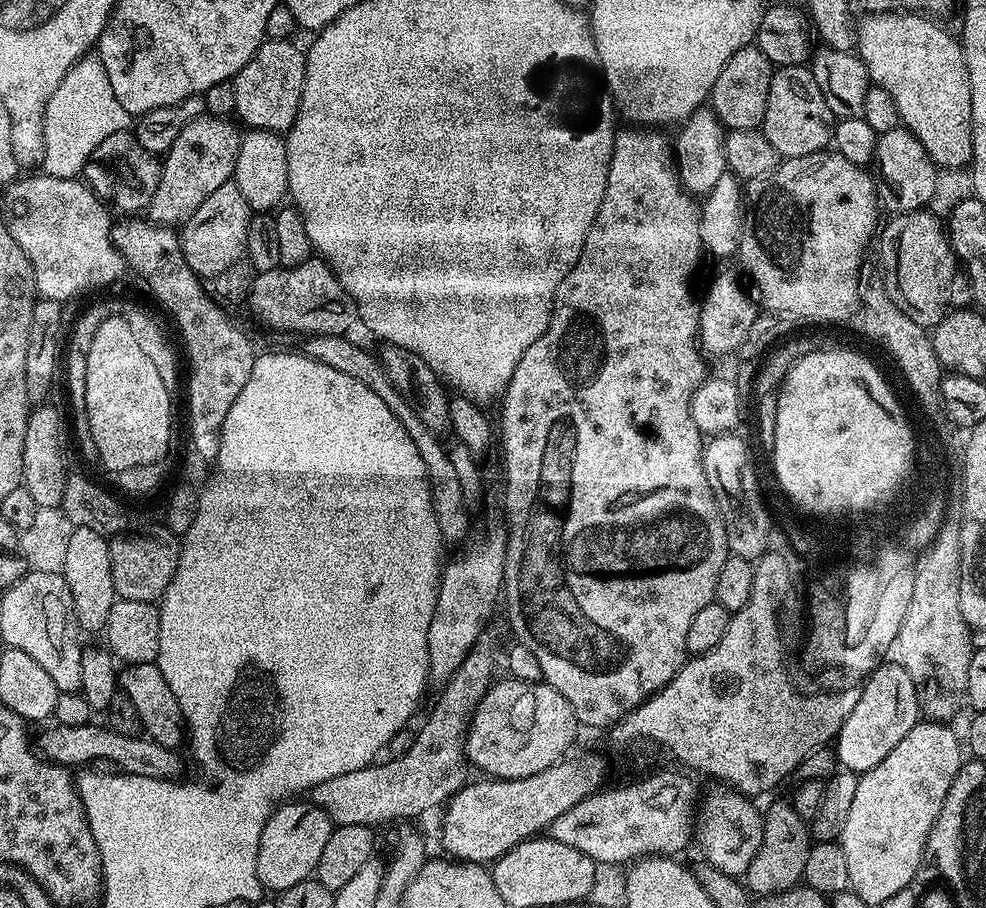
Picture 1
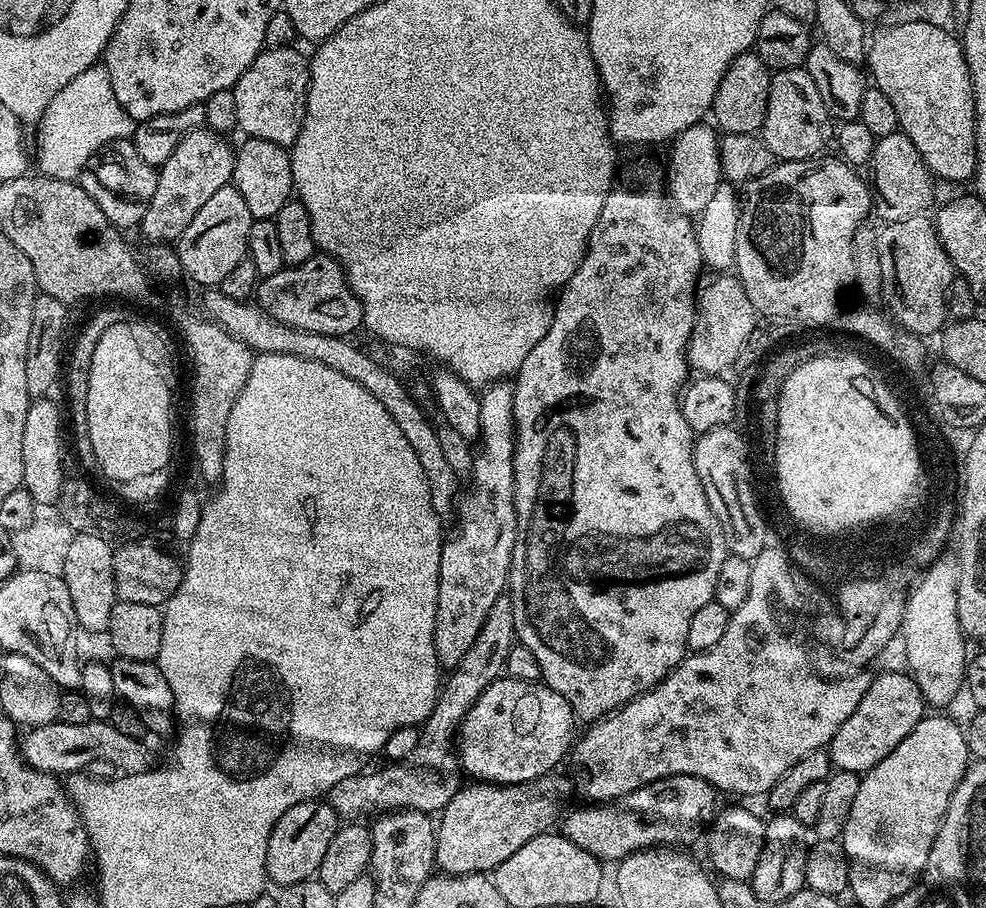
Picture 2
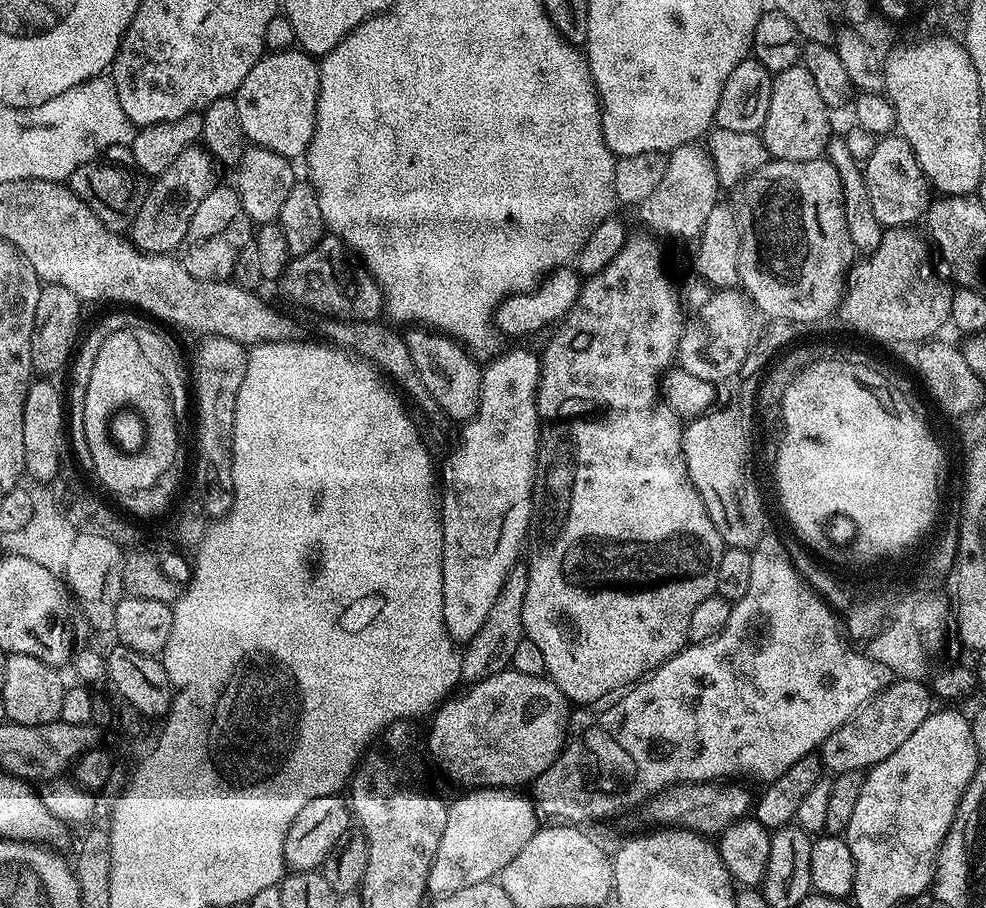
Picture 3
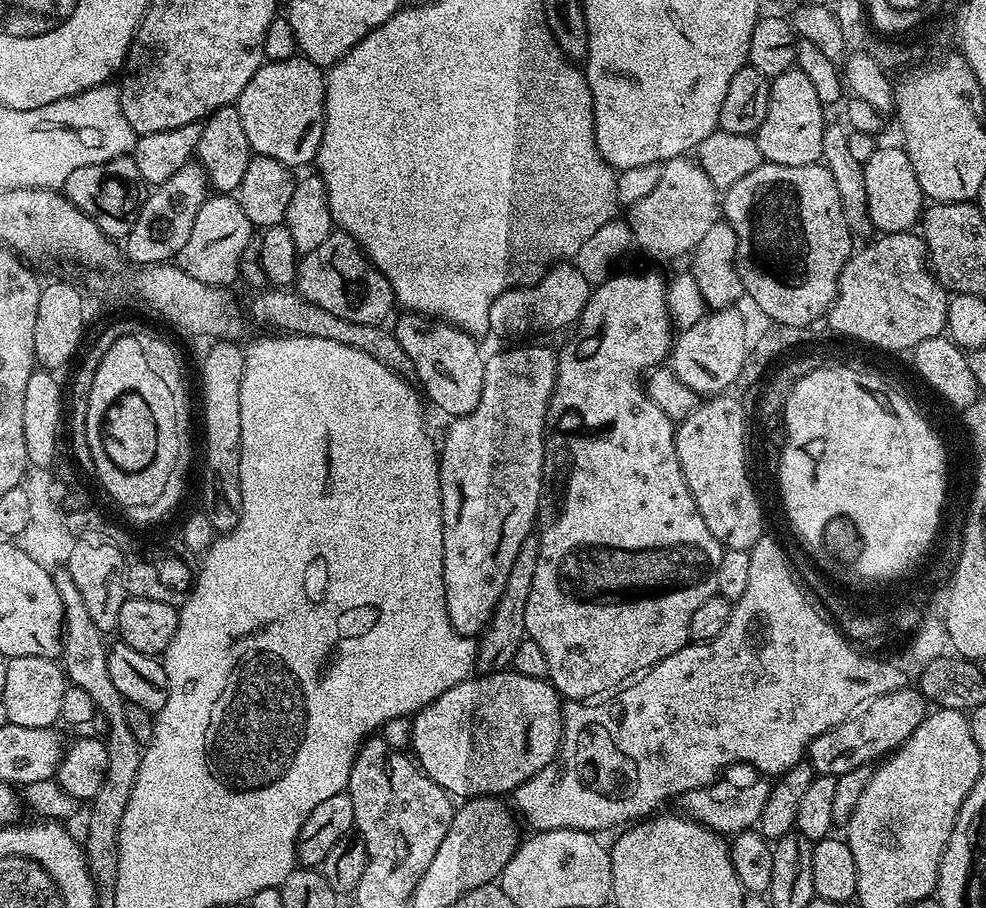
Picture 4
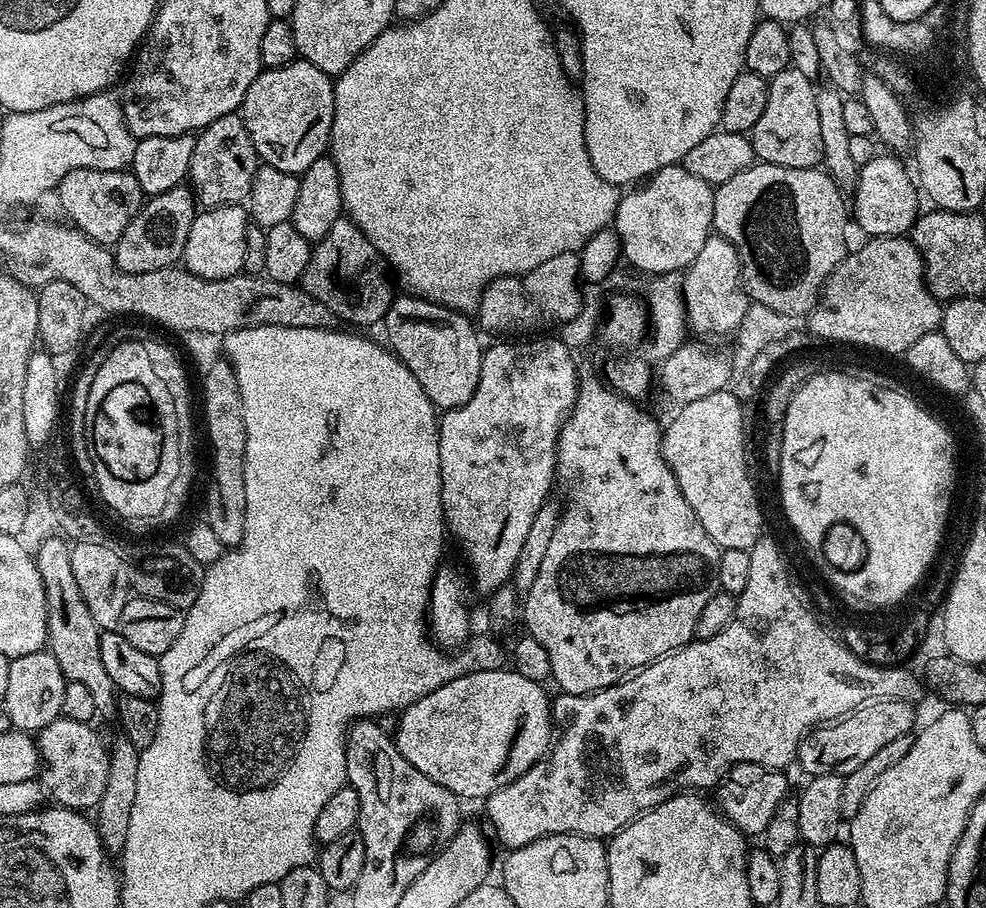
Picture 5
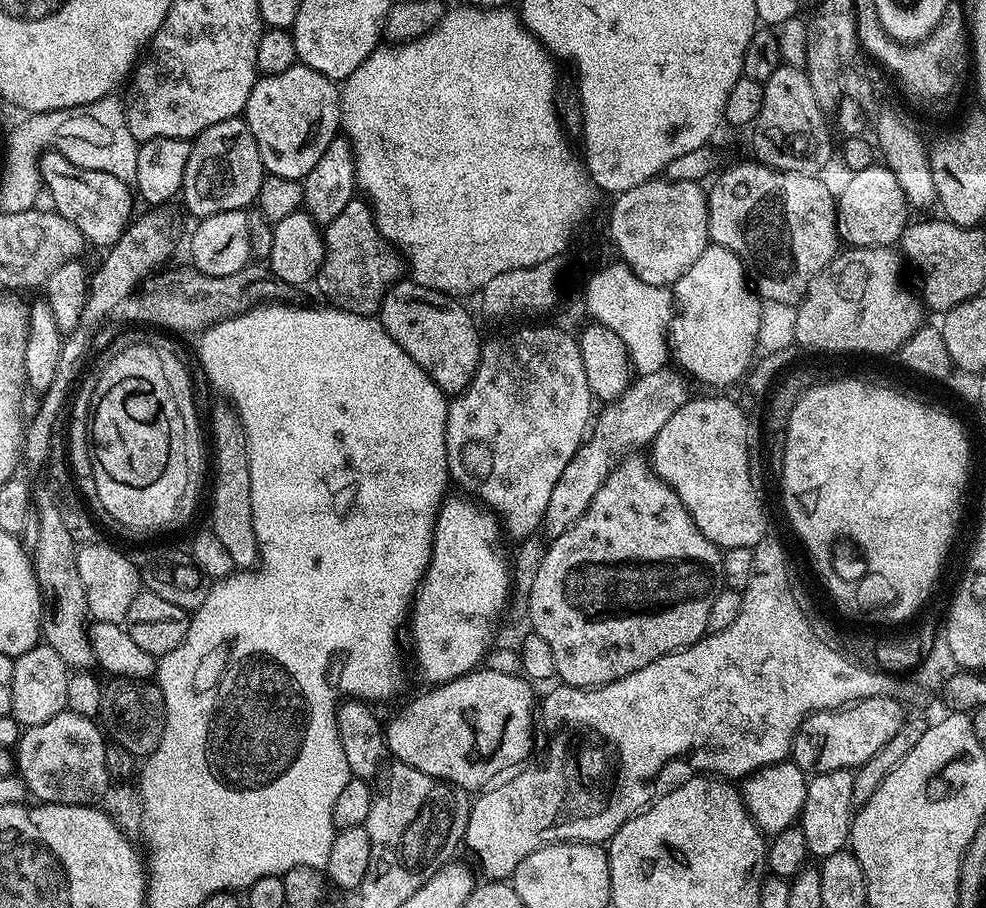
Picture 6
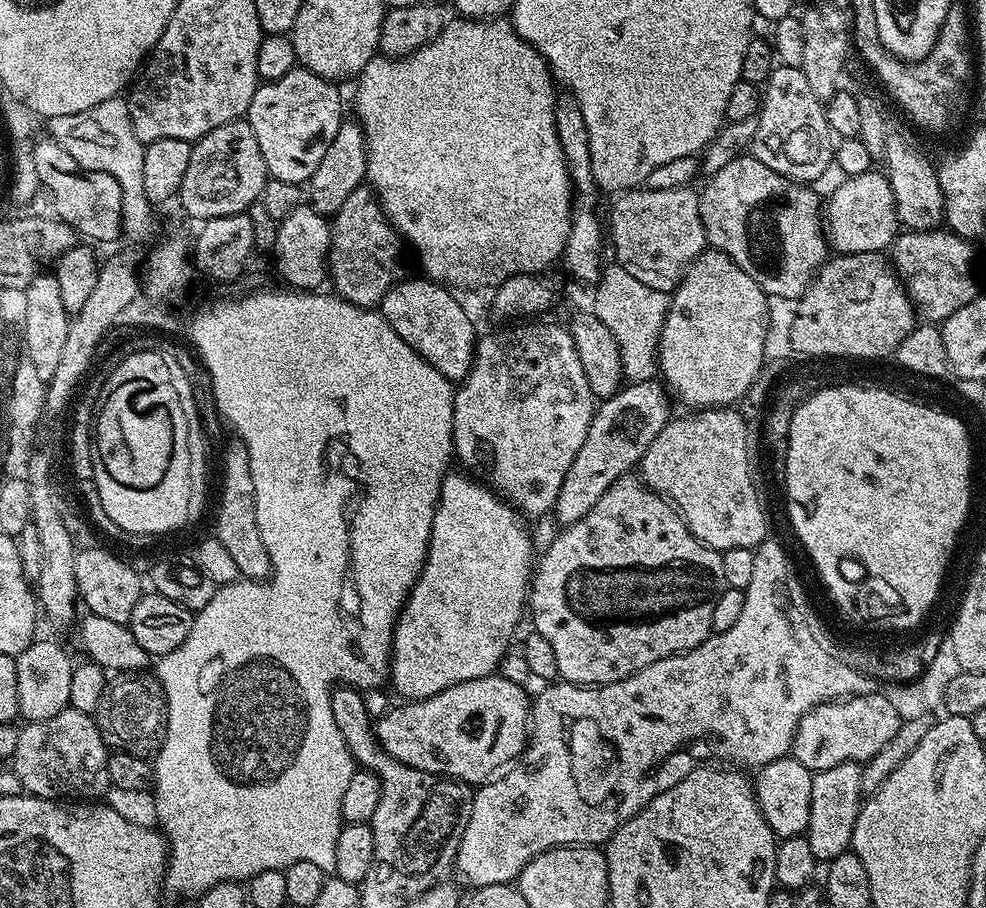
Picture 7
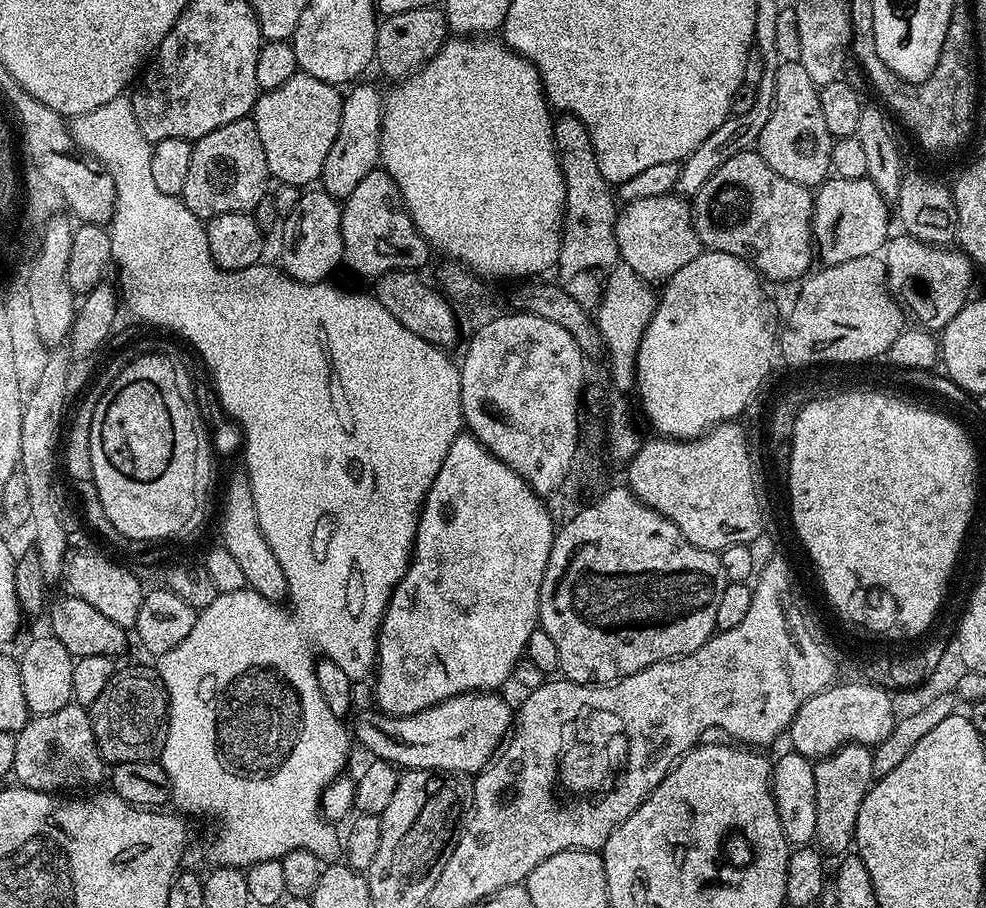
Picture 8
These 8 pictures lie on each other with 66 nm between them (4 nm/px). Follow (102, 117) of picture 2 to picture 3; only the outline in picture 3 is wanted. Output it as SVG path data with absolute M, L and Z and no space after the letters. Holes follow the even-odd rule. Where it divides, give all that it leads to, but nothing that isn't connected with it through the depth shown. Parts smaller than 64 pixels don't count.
M104 74L70 86L58 98L27 109L23 116L24 124L13 126L6 149L23 162L25 180L67 181L86 162L109 148L131 145L137 133L130 118L126 118L126 110L122 110L122 102L118 102L114 82Z

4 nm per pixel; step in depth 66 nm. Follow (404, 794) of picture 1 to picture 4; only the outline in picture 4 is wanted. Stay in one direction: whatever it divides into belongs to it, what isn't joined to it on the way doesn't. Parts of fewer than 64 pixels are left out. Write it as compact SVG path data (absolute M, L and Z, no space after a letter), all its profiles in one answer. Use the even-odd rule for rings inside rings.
M528 539L518 550L518 558L514 558L514 566L510 566L510 578L506 578L506 590L492 611L492 619L487 628L479 633L476 645L475 671L480 674L503 672L509 667L517 652L518 646L526 638L526 598L530 598L530 586L534 586L534 566L536 565L535 539Z

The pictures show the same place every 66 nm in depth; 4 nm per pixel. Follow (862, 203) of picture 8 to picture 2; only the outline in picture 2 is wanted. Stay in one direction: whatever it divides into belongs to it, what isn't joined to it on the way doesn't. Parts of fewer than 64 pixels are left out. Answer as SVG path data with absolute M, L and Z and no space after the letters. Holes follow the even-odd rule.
M902 131L879 137L874 146L870 165L870 188L874 193L874 212L881 216L881 221L891 222L907 216L918 216L932 200L932 171L926 166L918 146Z

